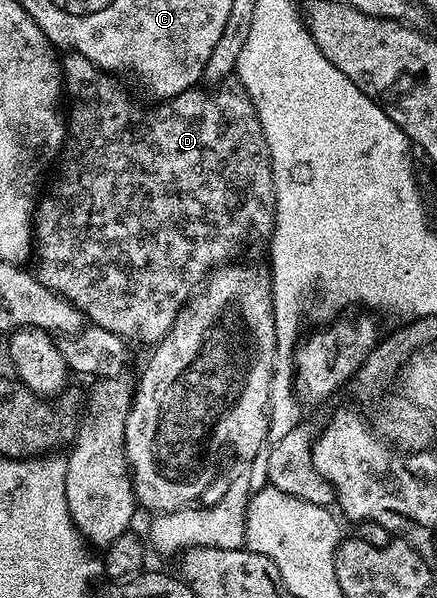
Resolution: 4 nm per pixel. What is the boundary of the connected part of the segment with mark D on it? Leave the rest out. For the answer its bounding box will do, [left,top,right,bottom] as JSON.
[33,52,275,344]

